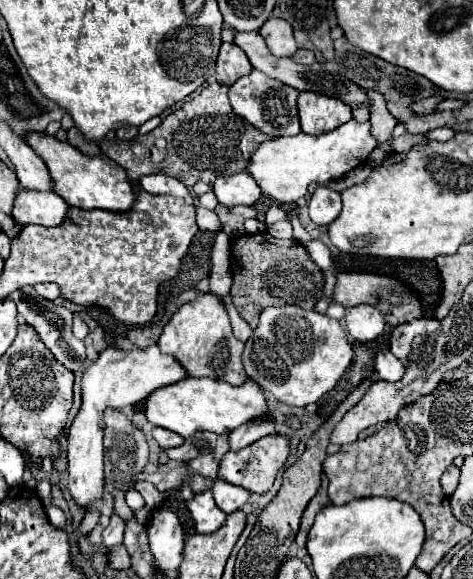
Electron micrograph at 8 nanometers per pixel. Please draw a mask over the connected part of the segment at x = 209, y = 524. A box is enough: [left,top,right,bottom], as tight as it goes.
[188,491,226,533]

